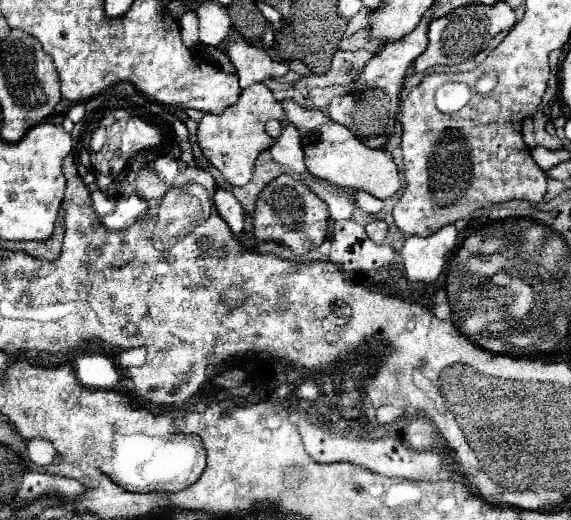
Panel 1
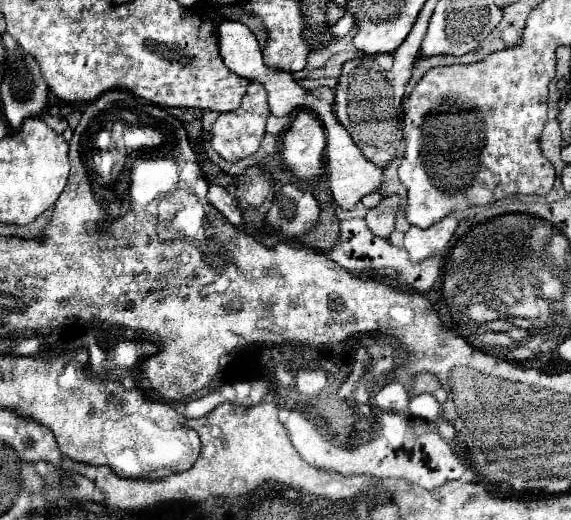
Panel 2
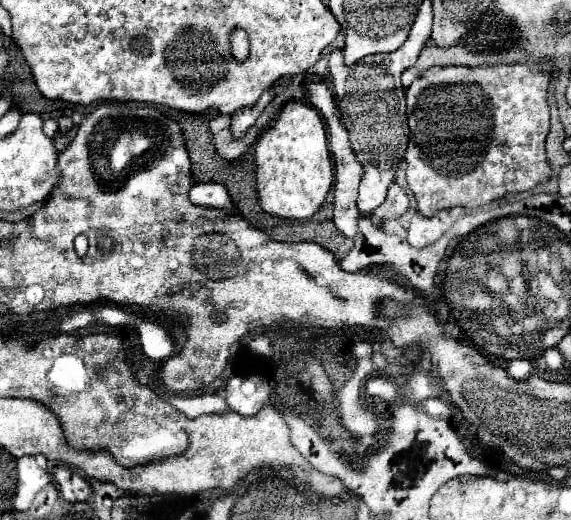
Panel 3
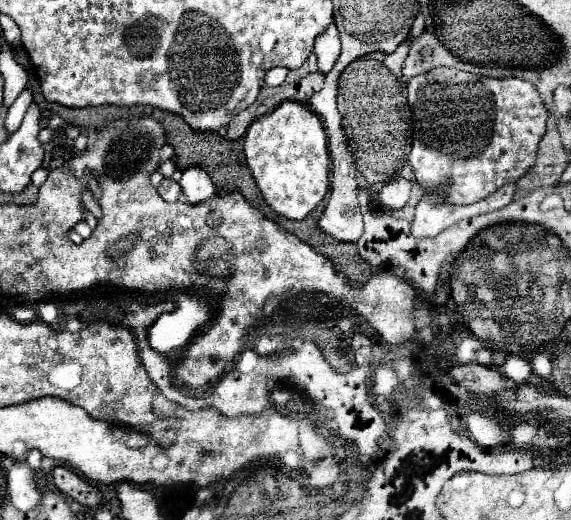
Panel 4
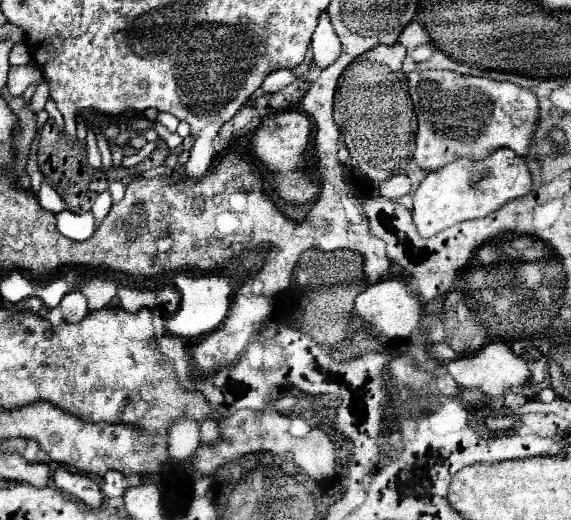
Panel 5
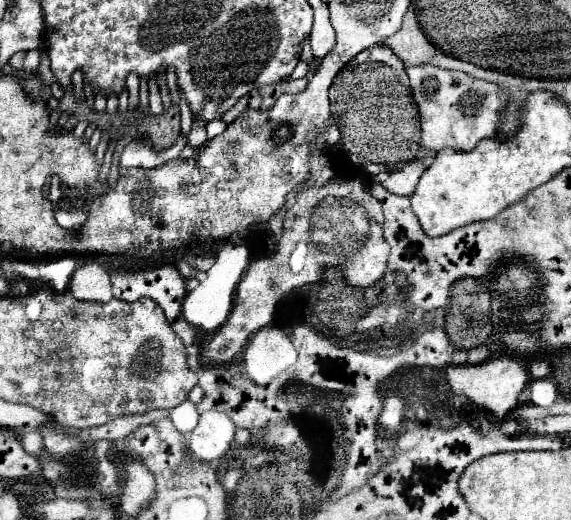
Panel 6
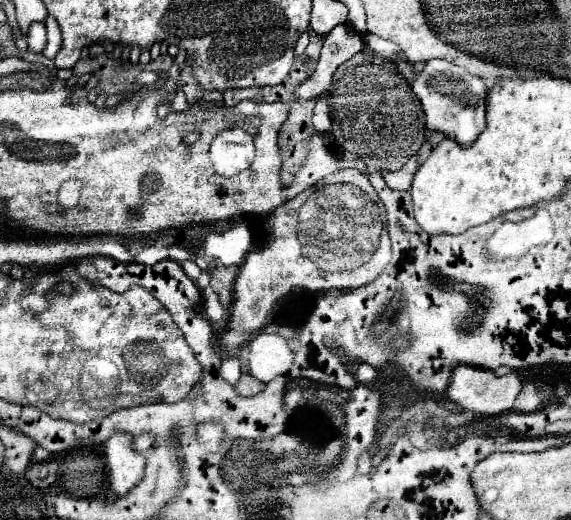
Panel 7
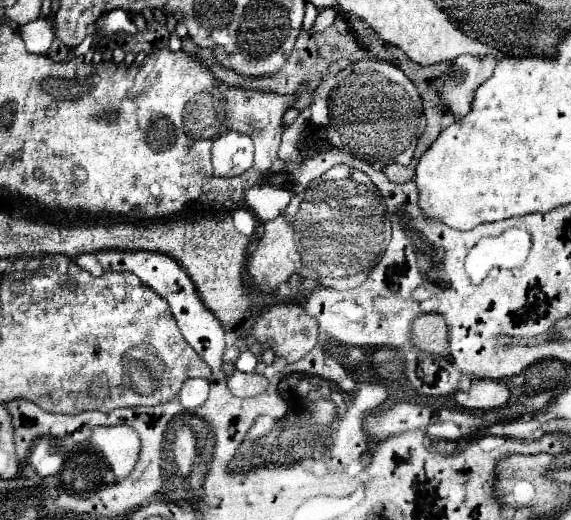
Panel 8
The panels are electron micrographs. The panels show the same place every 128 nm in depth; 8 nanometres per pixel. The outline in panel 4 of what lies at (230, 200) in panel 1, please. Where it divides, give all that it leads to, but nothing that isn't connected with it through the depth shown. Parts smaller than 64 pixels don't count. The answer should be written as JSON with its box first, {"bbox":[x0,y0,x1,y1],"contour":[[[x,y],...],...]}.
{"bbox":[180,166,216,204],"contour":[[[188,166],[182,170],[180,186],[186,194],[186,200],[190,204],[208,200],[216,194],[216,186],[212,186],[212,180],[208,178],[208,172],[200,166]]]}

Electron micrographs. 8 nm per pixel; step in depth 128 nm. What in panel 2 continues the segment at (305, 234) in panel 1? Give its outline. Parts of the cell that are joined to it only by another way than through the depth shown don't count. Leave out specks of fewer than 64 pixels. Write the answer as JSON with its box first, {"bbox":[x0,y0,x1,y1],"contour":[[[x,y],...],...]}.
{"bbox":[266,184,320,238],"contour":[[[294,184],[284,186],[282,196],[284,198],[274,196],[266,220],[272,228],[280,228],[290,238],[296,238],[318,220],[320,208],[318,208],[318,202],[312,196],[312,192],[300,190]]]}

